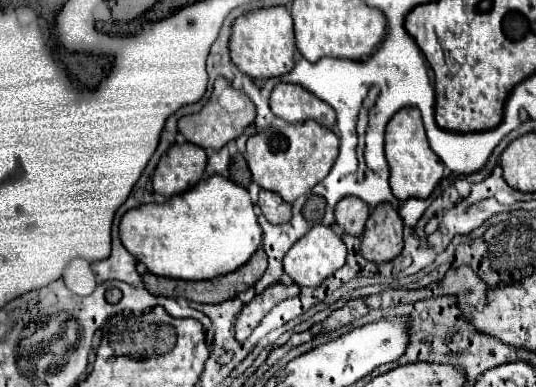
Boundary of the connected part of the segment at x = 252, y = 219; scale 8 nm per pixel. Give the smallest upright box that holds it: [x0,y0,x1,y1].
[119,175,263,281]

